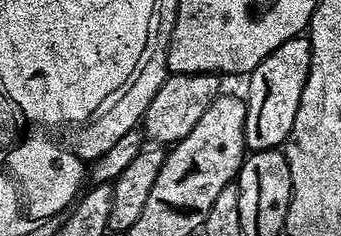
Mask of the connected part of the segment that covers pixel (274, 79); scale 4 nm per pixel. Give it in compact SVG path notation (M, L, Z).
M303 34L296 38L288 38L284 46L276 46L260 66L256 66L249 73L250 96L245 97L246 102L246 146L250 152L259 152L269 148L281 149L286 143L288 134L292 130L292 122L296 122L296 110L300 106L300 94L304 94L304 82L308 82L312 50L310 49L309 35Z

